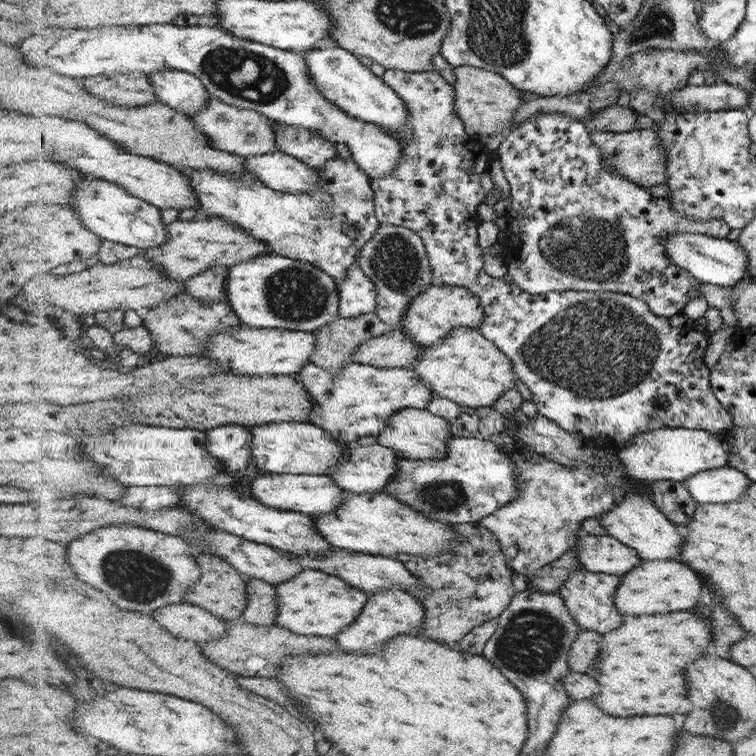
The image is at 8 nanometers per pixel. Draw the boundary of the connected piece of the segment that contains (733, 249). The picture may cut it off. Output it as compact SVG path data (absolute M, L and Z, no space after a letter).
M676 233L668 235L666 244L668 244L668 260L684 268L704 284L732 286L749 278L751 261L748 260L747 250L736 241L716 238L708 234Z

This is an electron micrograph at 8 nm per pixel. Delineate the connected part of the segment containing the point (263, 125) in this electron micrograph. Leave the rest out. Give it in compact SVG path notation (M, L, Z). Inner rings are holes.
M212 97L204 110L188 115L196 122L196 128L200 128L200 132L212 138L212 144L216 148L235 153L236 156L249 157L279 150L279 137L276 136L276 128L272 124L272 119L262 112L243 109L228 104L221 98Z

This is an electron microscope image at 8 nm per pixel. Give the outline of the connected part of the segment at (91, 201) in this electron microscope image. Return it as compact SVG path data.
M84 179L76 191L72 206L84 218L84 224L101 236L105 241L114 241L143 250L166 245L171 233L168 224L162 220L162 209L151 204L151 201L132 196L128 190L106 179Z

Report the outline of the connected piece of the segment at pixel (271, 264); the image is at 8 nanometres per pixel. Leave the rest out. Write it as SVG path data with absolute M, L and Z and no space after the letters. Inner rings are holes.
M268 254L230 267L226 290L229 303L245 326L313 332L339 314L337 281L307 261Z

